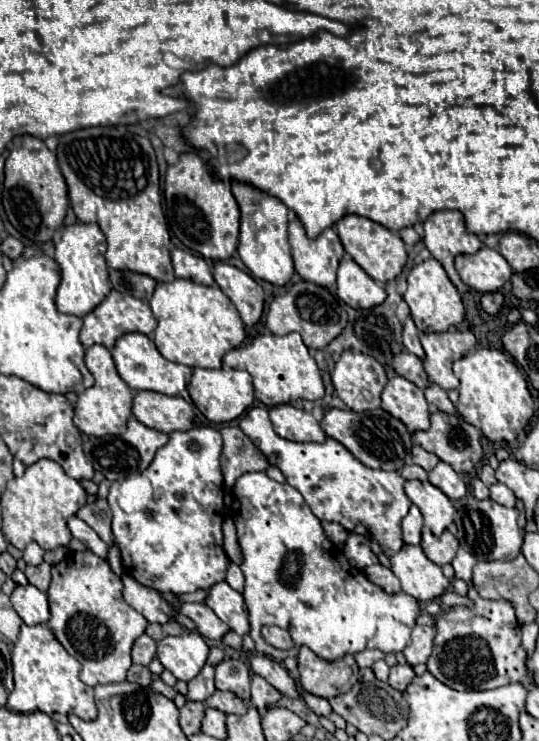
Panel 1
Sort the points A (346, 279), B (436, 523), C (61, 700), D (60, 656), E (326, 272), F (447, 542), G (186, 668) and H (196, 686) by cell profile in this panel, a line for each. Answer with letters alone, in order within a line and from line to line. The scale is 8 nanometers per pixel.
A
B
C D
E
F
G
H

